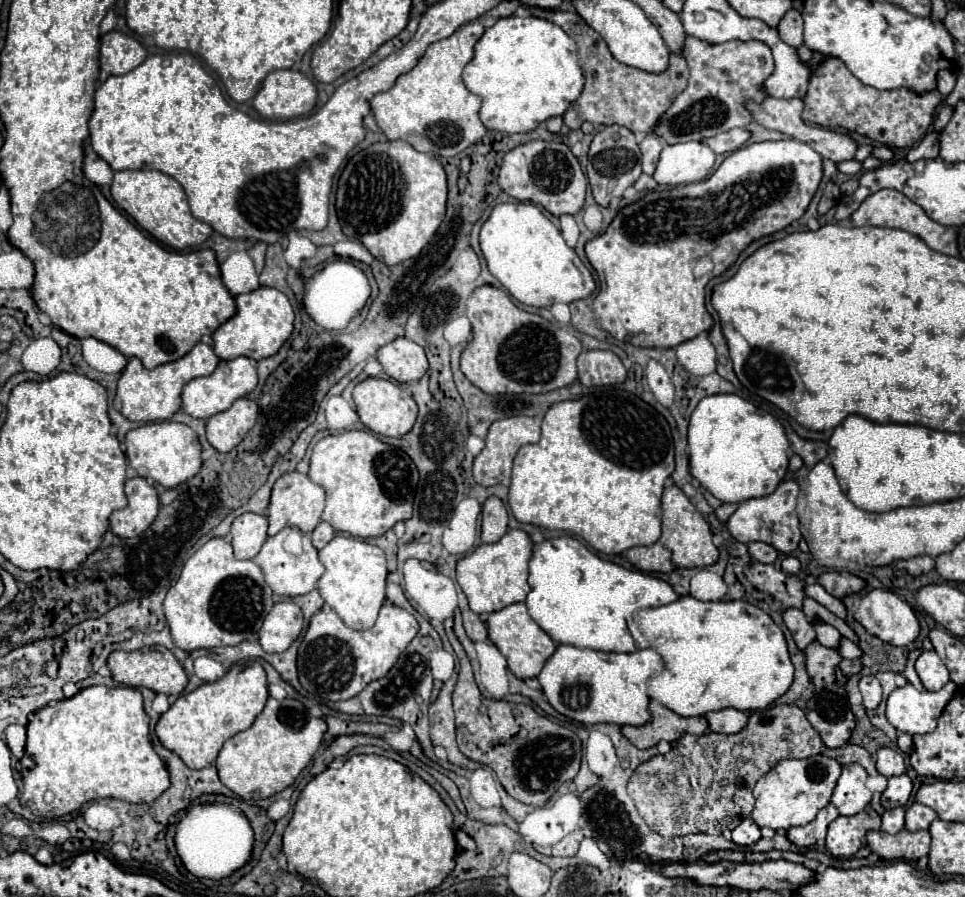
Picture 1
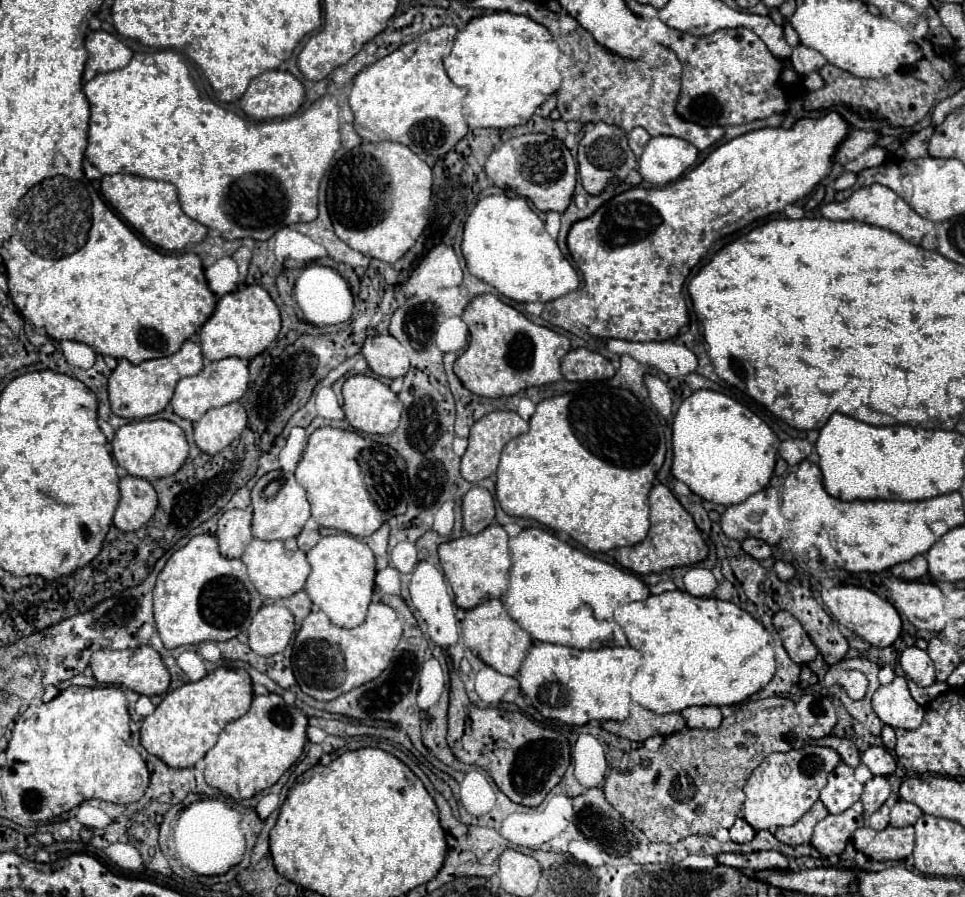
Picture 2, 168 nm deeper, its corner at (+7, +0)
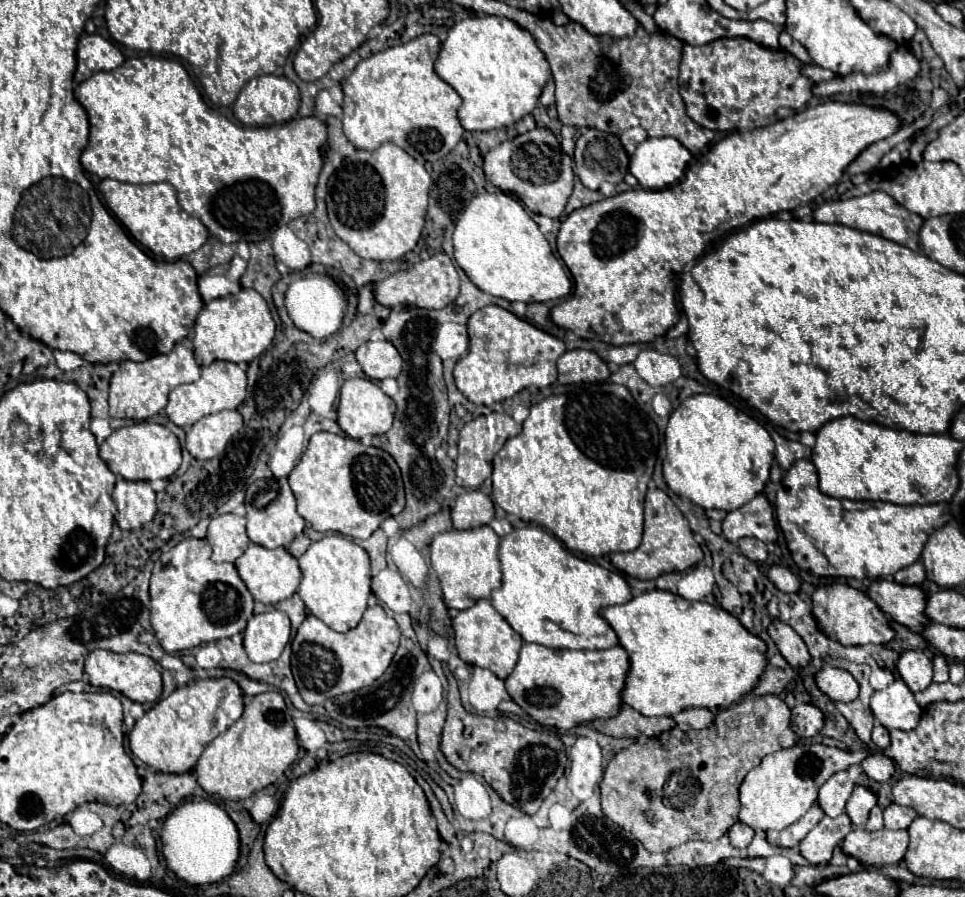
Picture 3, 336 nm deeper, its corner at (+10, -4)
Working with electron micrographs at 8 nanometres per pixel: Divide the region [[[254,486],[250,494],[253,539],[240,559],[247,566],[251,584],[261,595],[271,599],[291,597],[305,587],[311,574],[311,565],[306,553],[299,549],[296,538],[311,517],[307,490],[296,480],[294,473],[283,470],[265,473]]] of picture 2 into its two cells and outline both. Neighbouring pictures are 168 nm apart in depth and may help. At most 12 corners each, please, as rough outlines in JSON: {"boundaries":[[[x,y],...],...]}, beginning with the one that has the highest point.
{"boundaries":[[[269,471],[251,490],[252,534],[296,538],[311,517],[295,474]],[[253,538],[240,559],[257,592],[301,591],[311,574],[297,538]]]}

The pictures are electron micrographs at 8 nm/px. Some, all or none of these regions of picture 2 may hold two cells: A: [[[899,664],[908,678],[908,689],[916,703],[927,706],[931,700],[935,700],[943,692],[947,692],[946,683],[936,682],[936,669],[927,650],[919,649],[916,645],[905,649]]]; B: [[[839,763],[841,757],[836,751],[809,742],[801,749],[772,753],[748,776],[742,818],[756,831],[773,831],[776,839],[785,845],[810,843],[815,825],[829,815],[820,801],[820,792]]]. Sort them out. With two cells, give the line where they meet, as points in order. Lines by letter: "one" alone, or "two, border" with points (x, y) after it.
A: two, border (908, 678), (920, 686), (936, 683)
B: two, border (819, 800), (793, 824), (778, 826), (773, 831)

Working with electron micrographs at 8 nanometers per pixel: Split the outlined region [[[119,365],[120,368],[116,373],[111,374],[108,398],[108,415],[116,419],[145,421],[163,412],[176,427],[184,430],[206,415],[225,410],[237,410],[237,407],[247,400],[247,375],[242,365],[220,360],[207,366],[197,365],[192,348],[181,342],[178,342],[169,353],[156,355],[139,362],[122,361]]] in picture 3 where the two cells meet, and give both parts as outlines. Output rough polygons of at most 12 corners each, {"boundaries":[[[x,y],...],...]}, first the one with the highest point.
{"boundaries":[[[192,348],[122,361],[110,417],[149,420],[168,392],[200,378]],[[201,366],[200,378],[168,392],[176,427],[237,410],[247,400],[244,367]]]}

